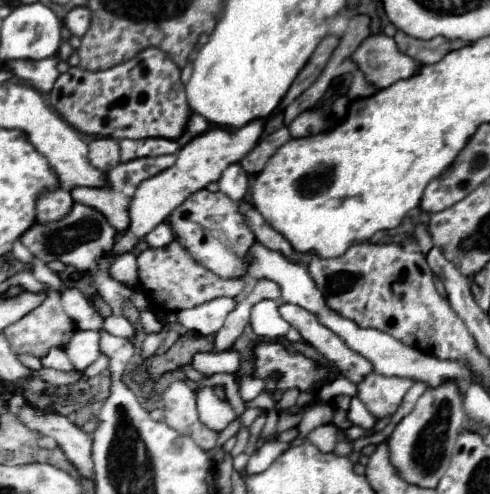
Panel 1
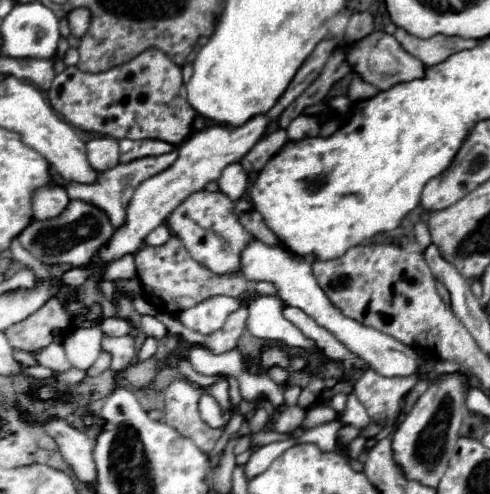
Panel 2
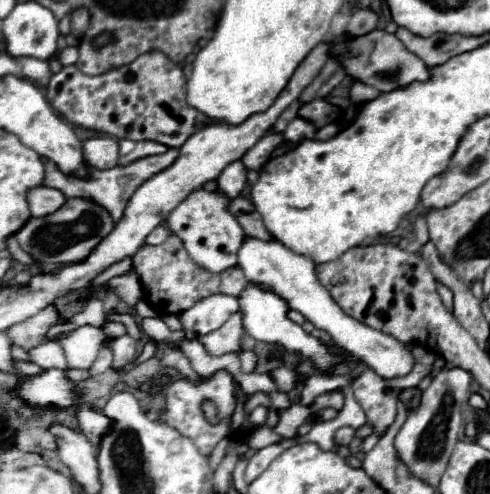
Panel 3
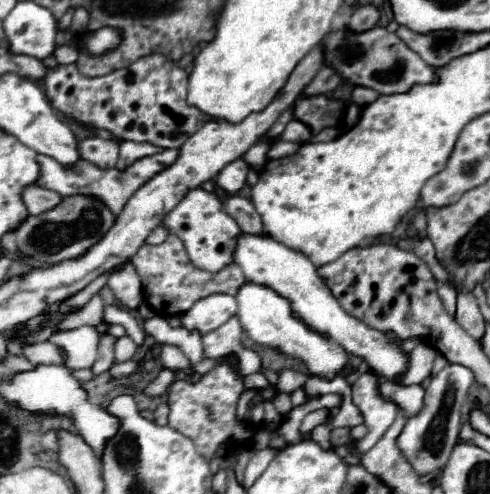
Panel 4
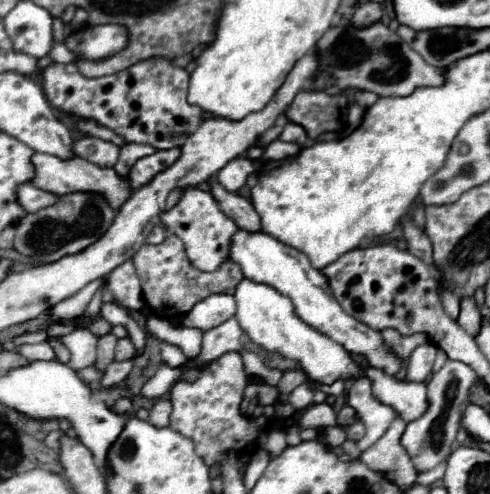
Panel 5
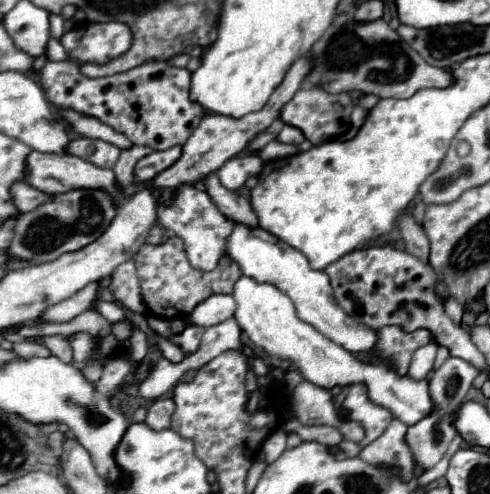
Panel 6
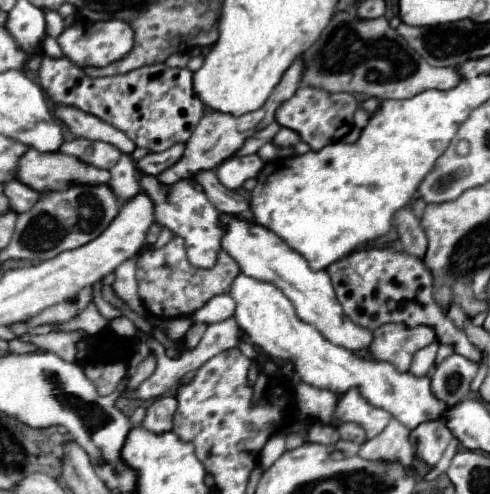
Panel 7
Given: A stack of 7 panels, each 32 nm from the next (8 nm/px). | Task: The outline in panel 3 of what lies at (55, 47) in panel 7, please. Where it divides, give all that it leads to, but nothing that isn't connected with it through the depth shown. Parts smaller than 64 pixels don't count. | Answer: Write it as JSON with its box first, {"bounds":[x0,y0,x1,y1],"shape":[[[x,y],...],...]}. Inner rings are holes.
{"bounds":[57,46,79,66],"shape":[[[76,46],[67,47],[57,54],[57,58],[63,66],[76,64],[79,58],[78,48]]]}

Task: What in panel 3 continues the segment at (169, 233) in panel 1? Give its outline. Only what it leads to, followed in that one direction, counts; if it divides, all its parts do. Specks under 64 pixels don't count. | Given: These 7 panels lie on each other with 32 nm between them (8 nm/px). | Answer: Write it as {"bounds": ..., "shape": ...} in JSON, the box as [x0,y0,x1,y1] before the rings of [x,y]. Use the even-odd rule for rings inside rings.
{"bounds":[146,224,170,244],"shape":[[[162,224],[162,226],[158,226],[158,228],[154,228],[150,234],[148,234],[148,238],[146,238],[146,244],[162,244],[166,238],[170,236],[170,230]]]}

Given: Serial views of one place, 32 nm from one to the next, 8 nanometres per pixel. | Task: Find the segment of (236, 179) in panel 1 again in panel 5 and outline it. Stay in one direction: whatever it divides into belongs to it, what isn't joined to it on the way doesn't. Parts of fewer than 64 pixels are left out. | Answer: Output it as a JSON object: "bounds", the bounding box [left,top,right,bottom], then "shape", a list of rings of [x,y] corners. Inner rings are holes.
{"bounds":[218,156,260,192],"shape":[[[244,156],[230,160],[220,172],[218,172],[218,182],[228,190],[228,192],[238,192],[244,184],[248,174],[256,172],[260,162],[252,162]]]}

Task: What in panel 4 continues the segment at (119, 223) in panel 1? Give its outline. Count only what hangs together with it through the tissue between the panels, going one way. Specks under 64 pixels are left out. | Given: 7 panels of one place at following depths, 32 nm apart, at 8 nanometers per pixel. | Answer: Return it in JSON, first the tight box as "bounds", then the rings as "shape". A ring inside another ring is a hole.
{"bounds":[38,150,178,216],"shape":[[[164,150],[160,154],[154,154],[154,156],[146,156],[146,158],[140,158],[136,160],[132,166],[124,168],[124,170],[118,170],[118,168],[108,168],[108,170],[102,170],[102,168],[96,168],[94,164],[88,164],[86,160],[80,160],[76,166],[72,168],[64,168],[60,166],[54,158],[50,156],[38,156],[38,162],[40,162],[40,168],[42,168],[42,176],[38,180],[38,186],[42,188],[48,188],[48,190],[56,190],[60,192],[62,196],[76,196],[76,194],[84,194],[84,196],[96,196],[102,204],[106,204],[110,208],[110,212],[116,216],[120,216],[124,204],[128,202],[128,198],[144,184],[148,182],[154,174],[162,172],[164,168],[168,168],[174,160],[178,158],[178,150]]]}

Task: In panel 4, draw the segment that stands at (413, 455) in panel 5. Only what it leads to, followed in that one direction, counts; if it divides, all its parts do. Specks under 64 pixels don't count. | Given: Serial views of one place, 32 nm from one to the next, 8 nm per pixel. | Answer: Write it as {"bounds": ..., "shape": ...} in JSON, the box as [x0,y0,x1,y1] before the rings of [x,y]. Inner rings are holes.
{"bounds":[396,364,474,476],"shape":[[[446,364],[436,376],[432,376],[432,382],[424,394],[424,408],[416,416],[410,416],[406,420],[396,444],[418,476],[432,474],[448,464],[452,448],[456,446],[460,436],[464,414],[462,410],[468,400],[468,388],[472,382],[474,374],[468,368],[460,364]]]}

